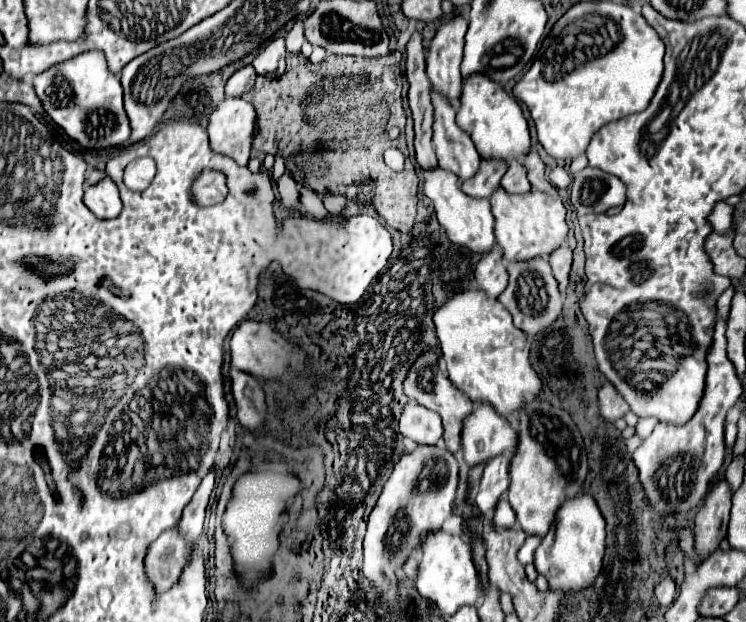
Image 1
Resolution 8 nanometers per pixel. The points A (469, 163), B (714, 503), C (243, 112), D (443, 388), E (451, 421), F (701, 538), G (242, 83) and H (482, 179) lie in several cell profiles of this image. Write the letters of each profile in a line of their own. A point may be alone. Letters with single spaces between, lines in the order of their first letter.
A
B F
C
D E
G
H

